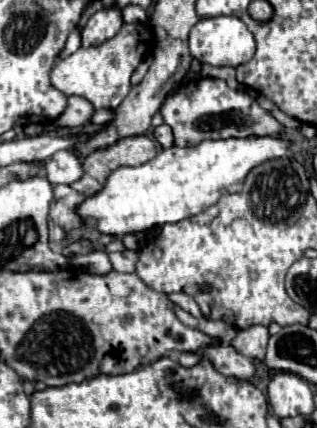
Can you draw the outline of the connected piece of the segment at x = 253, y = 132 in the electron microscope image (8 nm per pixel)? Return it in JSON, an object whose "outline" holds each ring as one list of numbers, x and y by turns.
{"outline":[[198,77,180,83,180,87,168,95,160,107,160,115,166,125,172,127,174,145,200,145,206,139,226,139,226,137,278,137,284,125,278,123,258,101,238,89,230,89,224,79]]}

